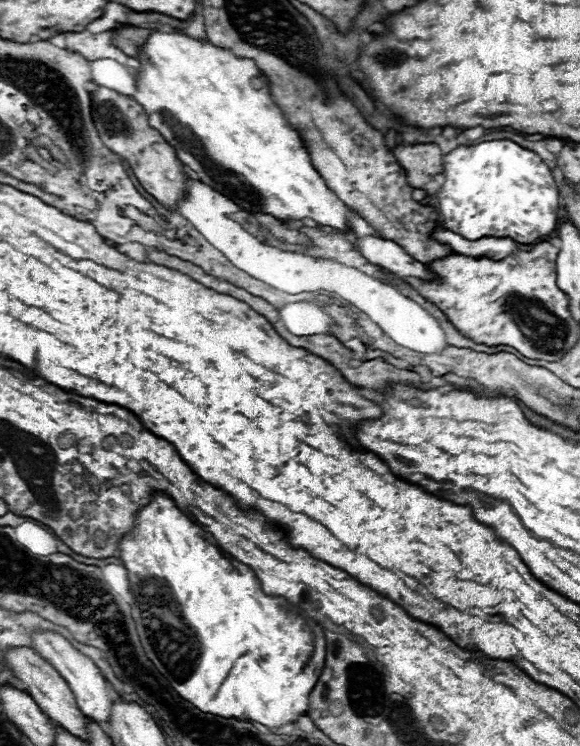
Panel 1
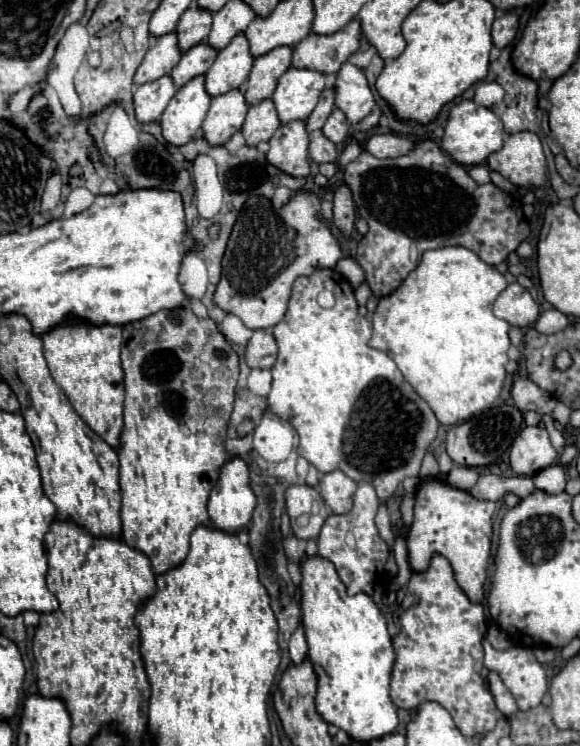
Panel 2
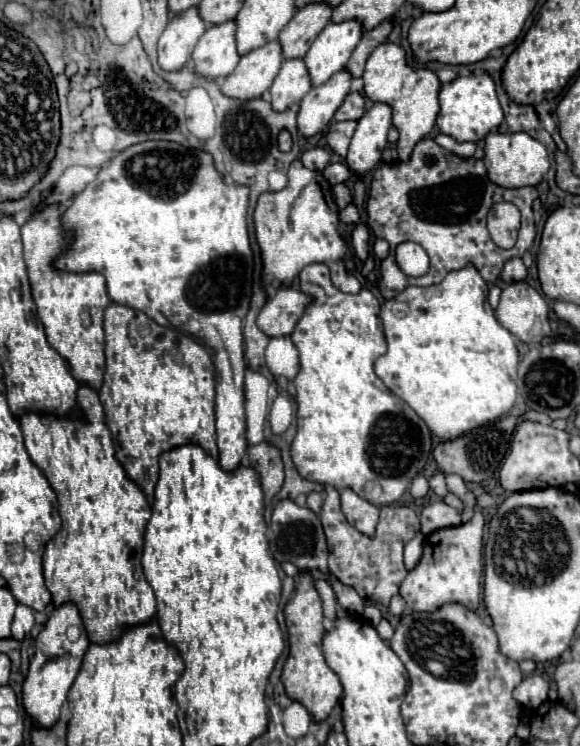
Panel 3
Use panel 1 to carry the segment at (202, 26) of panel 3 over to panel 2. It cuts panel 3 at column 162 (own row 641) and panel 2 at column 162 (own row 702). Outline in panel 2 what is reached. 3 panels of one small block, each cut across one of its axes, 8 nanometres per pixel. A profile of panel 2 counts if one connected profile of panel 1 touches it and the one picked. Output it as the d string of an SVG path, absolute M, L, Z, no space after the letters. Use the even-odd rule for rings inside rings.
M162 76L154 82L146 82L134 90L134 114L140 124L158 122L164 108L176 94L176 86L170 76Z

